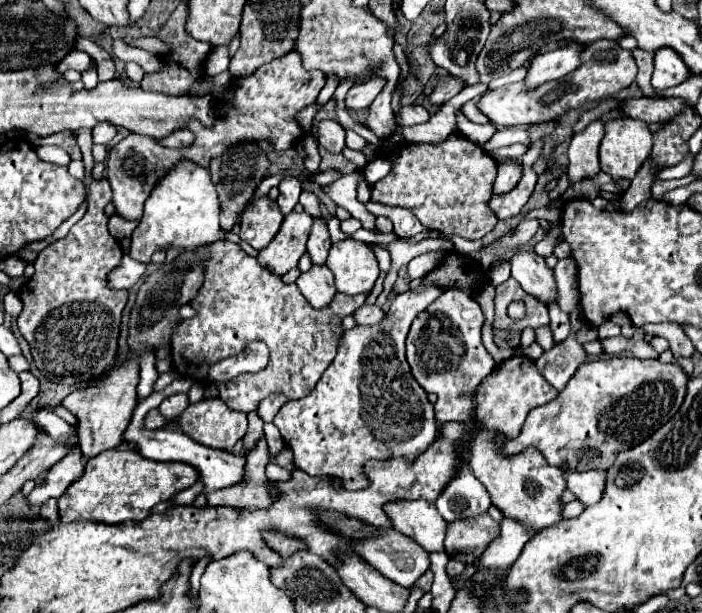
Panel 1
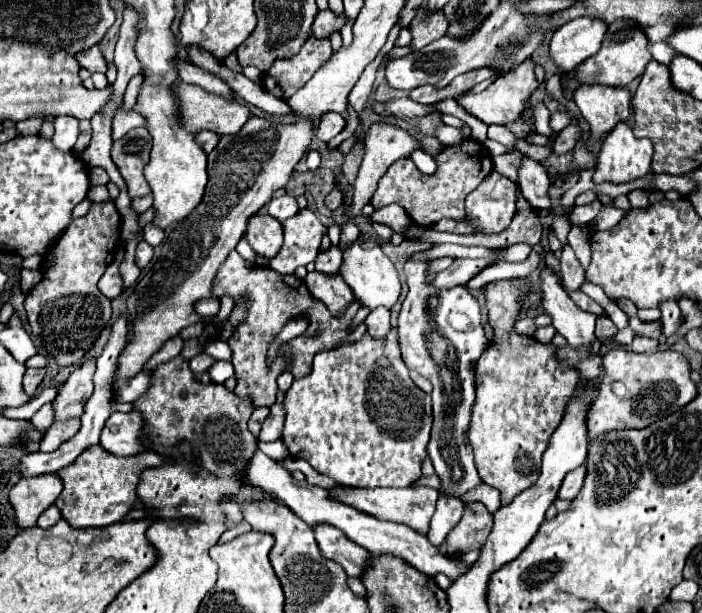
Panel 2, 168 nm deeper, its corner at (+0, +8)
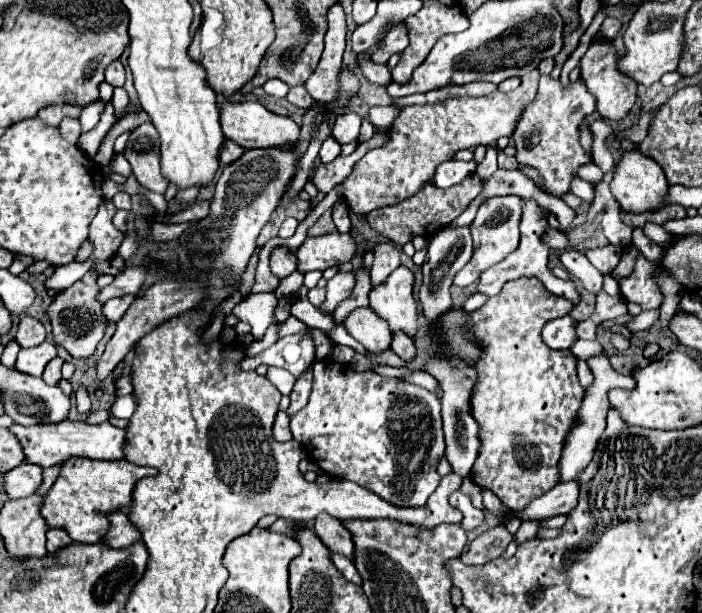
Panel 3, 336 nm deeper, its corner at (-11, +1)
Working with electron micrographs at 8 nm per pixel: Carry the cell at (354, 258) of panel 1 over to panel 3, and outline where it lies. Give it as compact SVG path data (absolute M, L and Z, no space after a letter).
M399 266L389 274L387 282L373 288L369 294L371 310L385 318L391 332L403 332L409 338L417 334L417 304L413 300L413 274Z

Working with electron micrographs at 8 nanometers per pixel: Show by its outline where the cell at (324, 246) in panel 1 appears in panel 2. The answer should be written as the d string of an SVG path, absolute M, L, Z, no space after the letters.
M330 245L328 249L320 249L316 257L316 271L320 273L338 273L340 263L342 263L342 251L338 245Z

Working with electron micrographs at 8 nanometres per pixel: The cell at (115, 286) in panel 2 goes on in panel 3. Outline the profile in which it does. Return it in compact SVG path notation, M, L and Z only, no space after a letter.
M135 296L111 298L111 300L103 306L103 316L107 318L107 322L119 322L119 320L123 318L123 314L127 312L127 308L131 306L133 300L135 300Z

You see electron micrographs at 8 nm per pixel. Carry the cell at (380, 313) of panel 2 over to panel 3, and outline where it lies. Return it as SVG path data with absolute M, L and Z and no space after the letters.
M393 334L391 350L393 350L399 358L403 358L405 362L409 362L411 358L415 358L415 352L417 352L413 340L411 340L409 336L405 336L405 334Z

